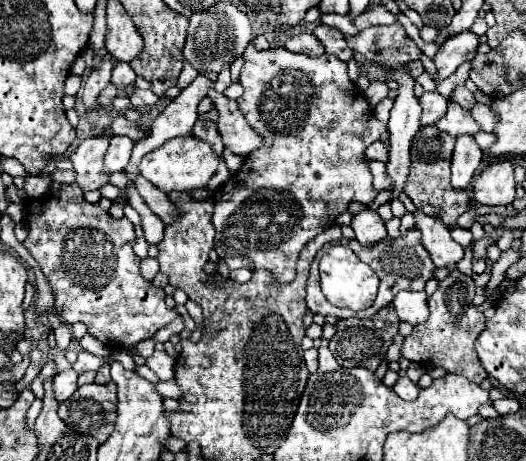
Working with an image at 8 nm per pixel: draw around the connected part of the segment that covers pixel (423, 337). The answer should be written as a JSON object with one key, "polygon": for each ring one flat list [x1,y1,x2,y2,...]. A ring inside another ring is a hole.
{"polygon":[[458,270,450,272,444,280,440,280,434,296,428,296,430,318,424,324,418,324,412,330,412,334,406,336,402,346,402,356,408,362,418,362,426,366,444,366,448,372,466,376,468,380,480,384,488,374,476,356,474,342,478,334,484,330,486,318,472,304,474,290,476,290,474,280]]}

